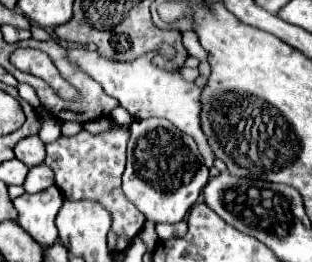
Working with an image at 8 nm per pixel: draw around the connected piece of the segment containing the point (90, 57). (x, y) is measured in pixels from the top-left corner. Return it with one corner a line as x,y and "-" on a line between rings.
67,48
67,58
85,74
89,74
93,80
97,80
103,90
117,98
121,102
121,106
137,120
143,118
165,118
169,120
173,126
177,126
181,132
189,134
197,146
199,152
205,158
205,164
211,168
215,162
215,154
207,144
207,138
201,130
201,122
199,122
199,94
203,90
203,86
199,86
197,82
189,82
181,76
179,70
163,70
159,66
153,64
153,54
143,54
131,62
113,62
107,60
103,56
99,56
97,52
89,52
85,48

